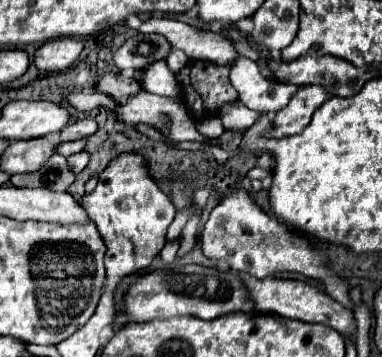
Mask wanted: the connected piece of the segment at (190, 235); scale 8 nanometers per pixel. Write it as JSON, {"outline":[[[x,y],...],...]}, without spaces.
{"outline":[[[195,214],[189,218],[185,228],[181,230],[181,248],[179,248],[177,256],[183,256],[185,252],[189,252],[195,246],[199,232],[201,232],[201,218],[199,218],[199,214]]]}

